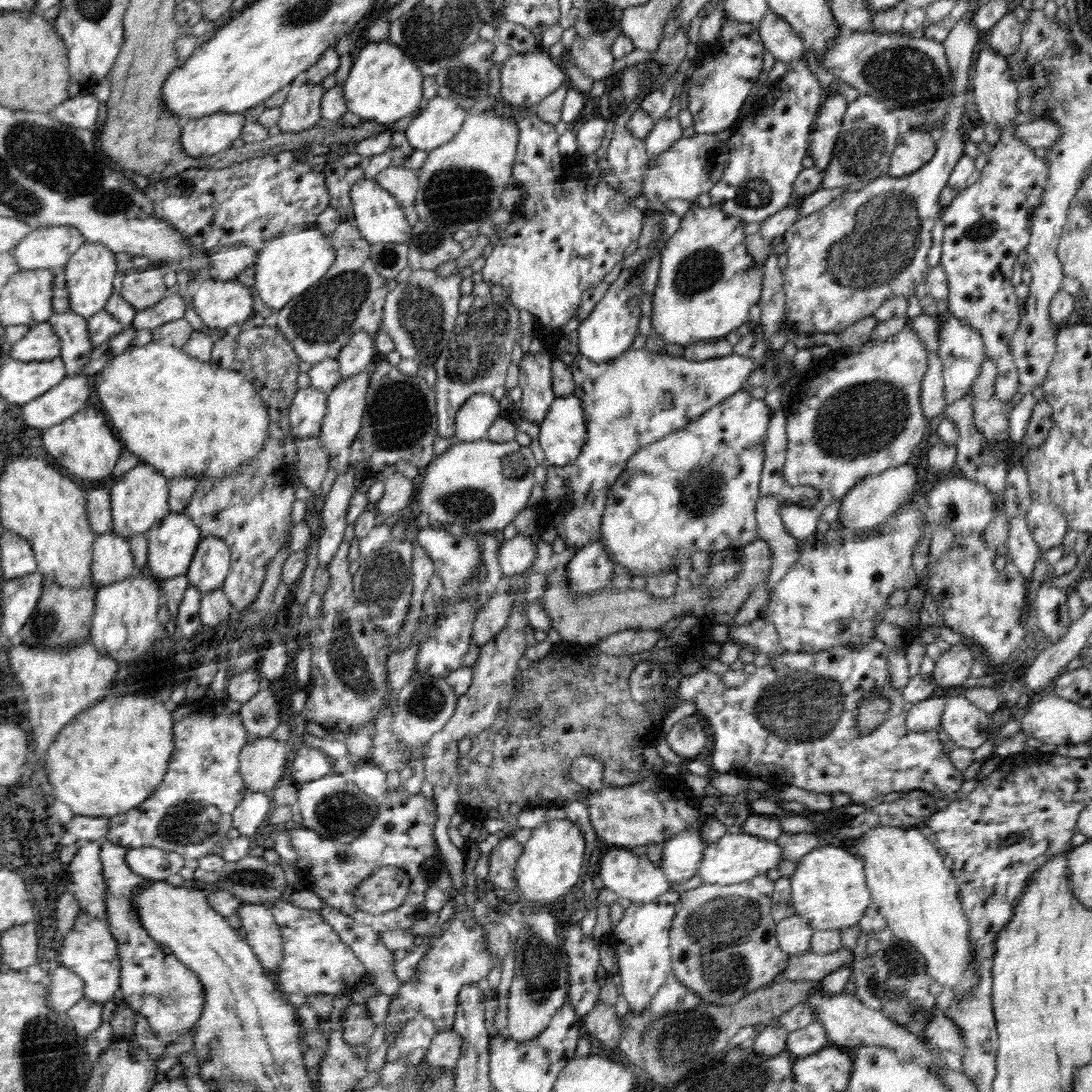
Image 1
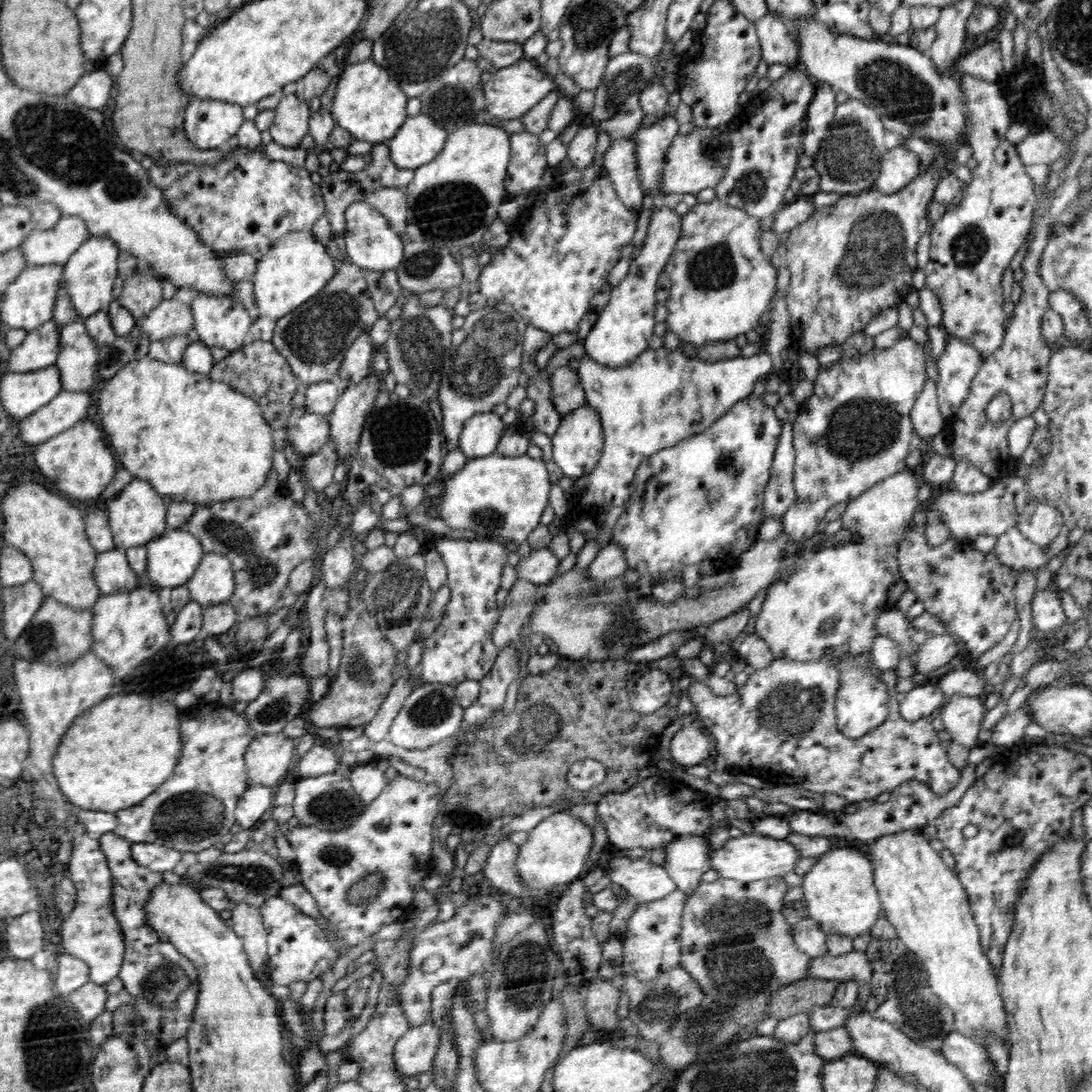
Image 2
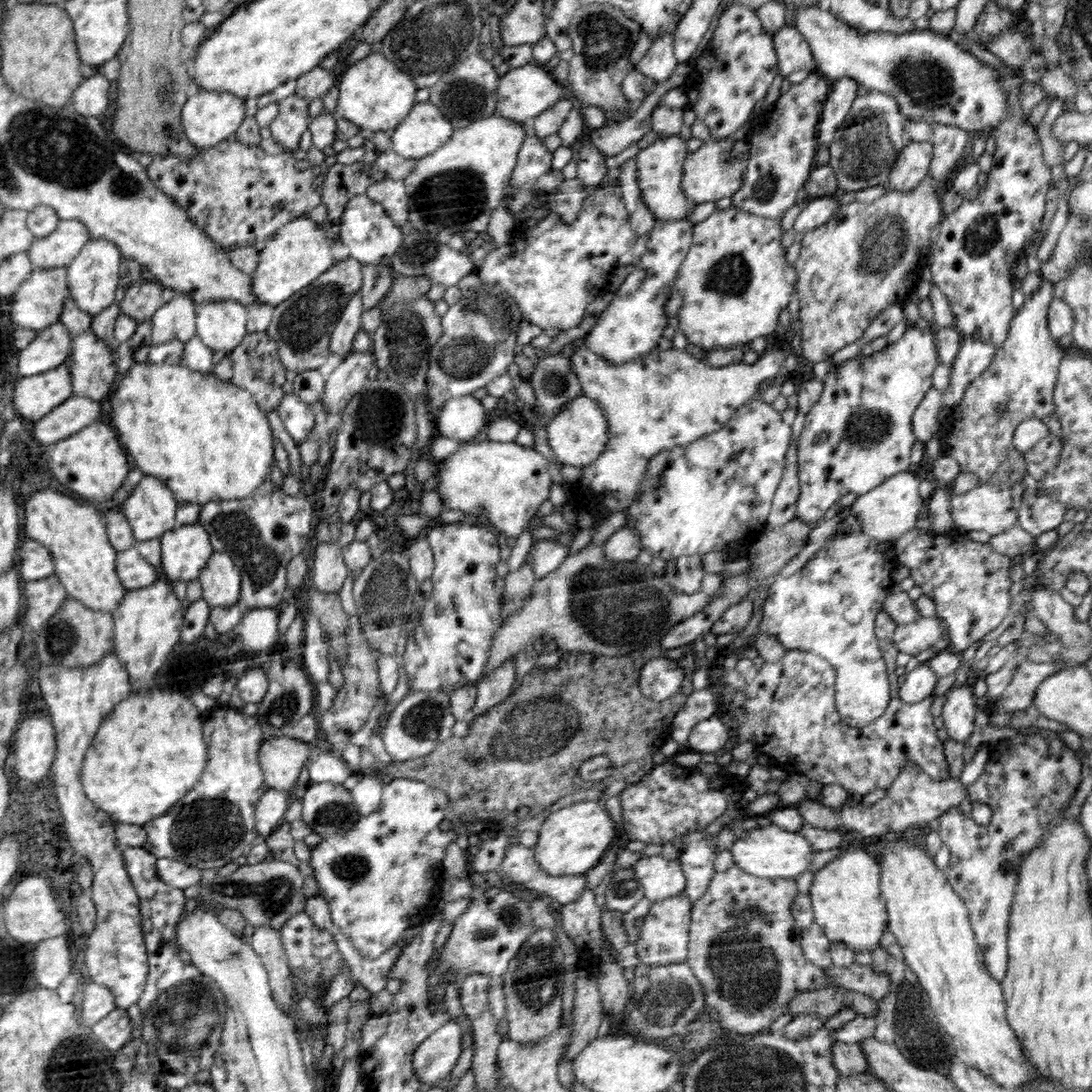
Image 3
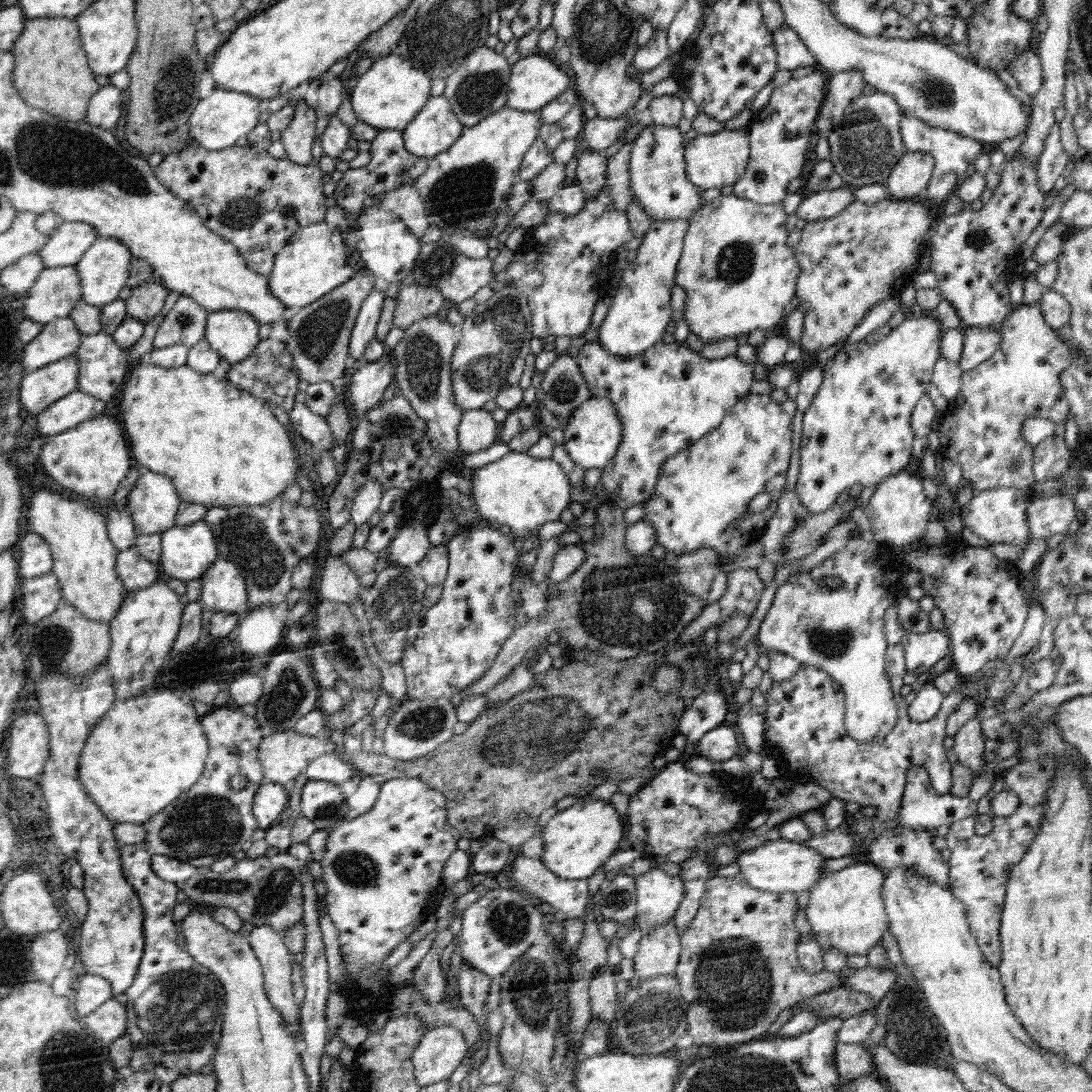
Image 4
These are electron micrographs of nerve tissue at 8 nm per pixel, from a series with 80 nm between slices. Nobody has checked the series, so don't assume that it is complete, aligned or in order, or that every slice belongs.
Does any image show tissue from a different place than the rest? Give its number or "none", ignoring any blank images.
none

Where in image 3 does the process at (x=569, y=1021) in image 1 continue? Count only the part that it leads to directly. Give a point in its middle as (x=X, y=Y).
(x=533, y=1070)

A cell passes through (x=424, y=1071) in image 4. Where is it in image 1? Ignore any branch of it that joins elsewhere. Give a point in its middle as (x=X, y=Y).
(x=444, y=1052)

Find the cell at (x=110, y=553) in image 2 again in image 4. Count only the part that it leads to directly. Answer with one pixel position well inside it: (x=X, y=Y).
(x=137, y=573)

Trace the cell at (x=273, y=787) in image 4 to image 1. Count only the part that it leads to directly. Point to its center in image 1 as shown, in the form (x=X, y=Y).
(x=249, y=816)

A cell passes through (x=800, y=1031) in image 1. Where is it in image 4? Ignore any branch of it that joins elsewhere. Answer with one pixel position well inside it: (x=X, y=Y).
(x=852, y=1060)

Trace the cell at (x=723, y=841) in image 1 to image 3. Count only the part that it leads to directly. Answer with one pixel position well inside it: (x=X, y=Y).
(x=769, y=852)

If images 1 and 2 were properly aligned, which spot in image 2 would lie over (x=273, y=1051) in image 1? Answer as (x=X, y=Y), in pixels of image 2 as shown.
(x=252, y=1040)

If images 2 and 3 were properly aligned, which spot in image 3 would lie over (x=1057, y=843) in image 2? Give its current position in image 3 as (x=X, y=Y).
(x=1053, y=850)

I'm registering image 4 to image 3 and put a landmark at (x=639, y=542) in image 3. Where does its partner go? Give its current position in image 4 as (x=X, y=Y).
(x=645, y=542)

